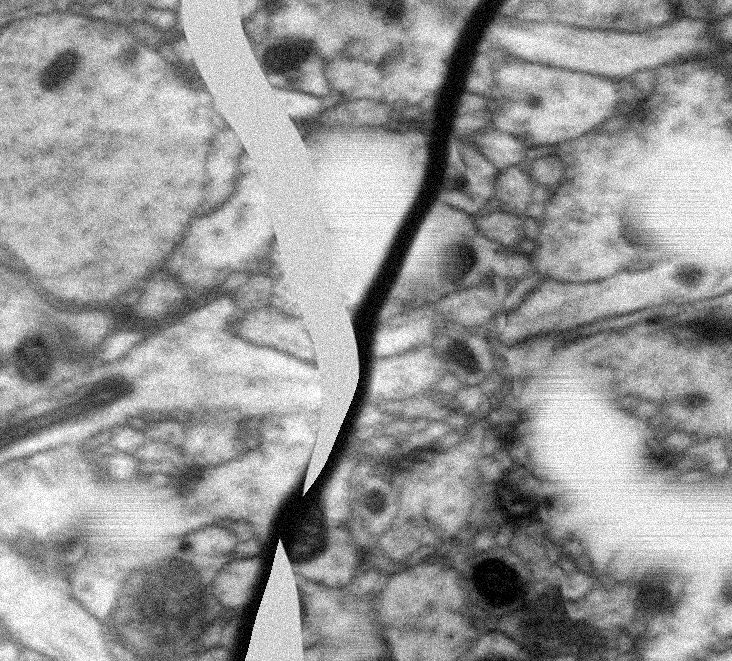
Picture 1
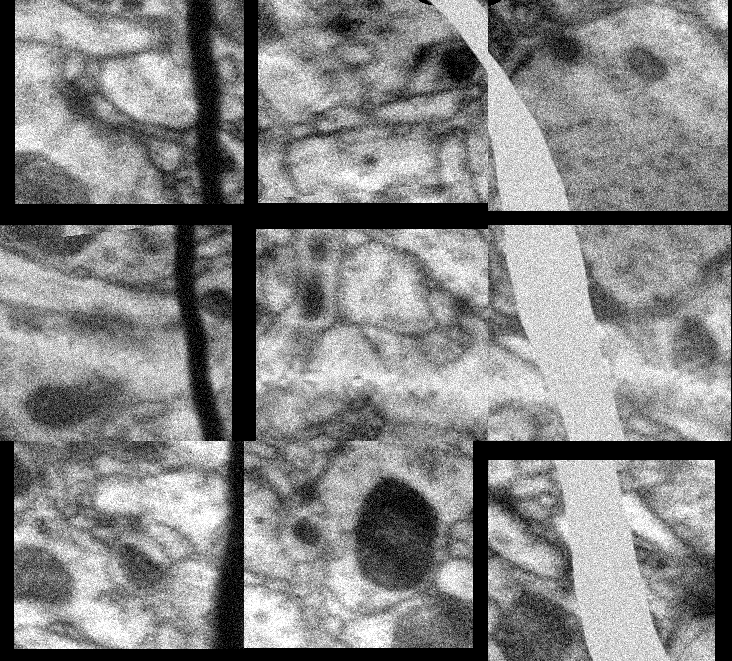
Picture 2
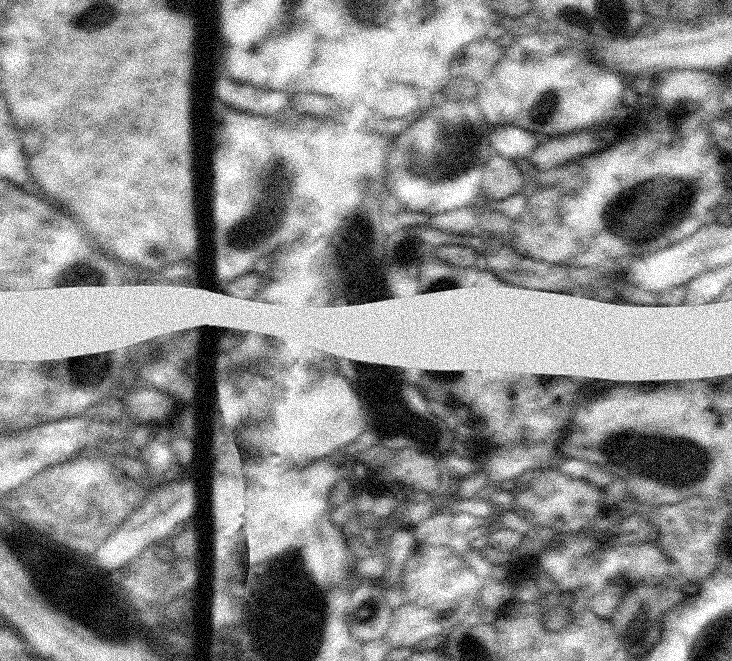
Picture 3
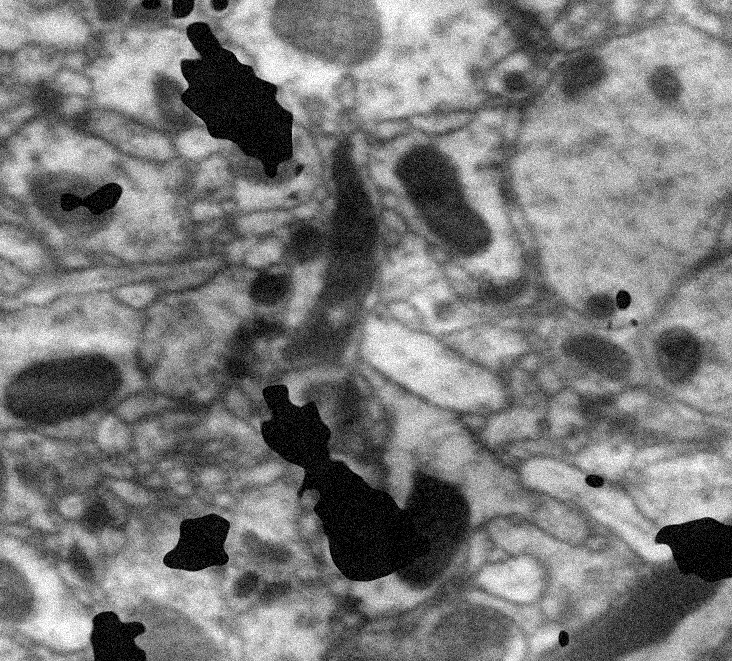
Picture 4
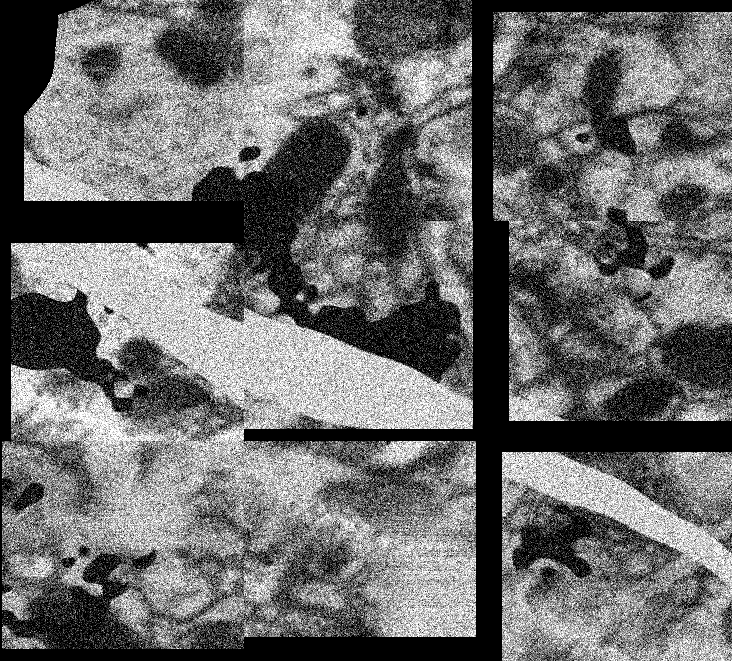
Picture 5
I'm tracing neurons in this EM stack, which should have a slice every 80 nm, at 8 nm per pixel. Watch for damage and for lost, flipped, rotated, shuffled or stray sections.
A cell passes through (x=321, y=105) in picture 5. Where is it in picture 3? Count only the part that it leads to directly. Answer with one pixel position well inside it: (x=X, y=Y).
(x=243, y=98)

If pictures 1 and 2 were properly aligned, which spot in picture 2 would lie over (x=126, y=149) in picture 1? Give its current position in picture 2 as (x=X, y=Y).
(x=572, y=138)

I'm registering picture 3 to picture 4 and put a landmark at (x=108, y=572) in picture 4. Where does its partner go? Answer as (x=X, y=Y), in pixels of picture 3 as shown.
(x=612, y=631)

